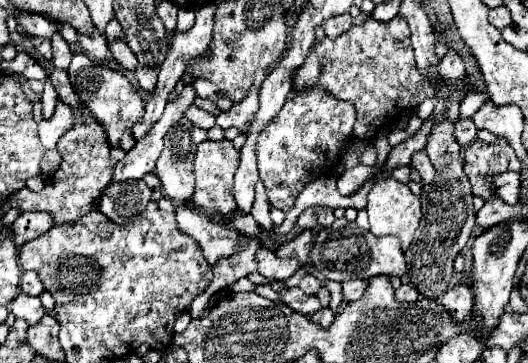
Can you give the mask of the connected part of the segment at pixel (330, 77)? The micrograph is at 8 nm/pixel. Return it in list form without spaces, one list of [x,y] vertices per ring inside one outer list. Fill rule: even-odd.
[[[368,17],[364,23],[354,25],[348,29],[348,33],[342,33],[338,39],[328,39],[324,37],[322,41],[314,43],[310,55],[306,57],[304,65],[294,73],[294,87],[298,89],[310,89],[310,87],[324,87],[330,89],[330,93],[337,99],[352,101],[356,107],[356,125],[354,125],[354,137],[356,139],[372,139],[376,135],[376,129],[386,121],[398,121],[398,115],[404,111],[408,113],[416,105],[420,105],[424,99],[434,97],[434,87],[428,85],[428,81],[420,75],[414,53],[412,53],[412,43],[408,37],[408,21],[404,17],[396,17],[390,23],[376,21]]]

